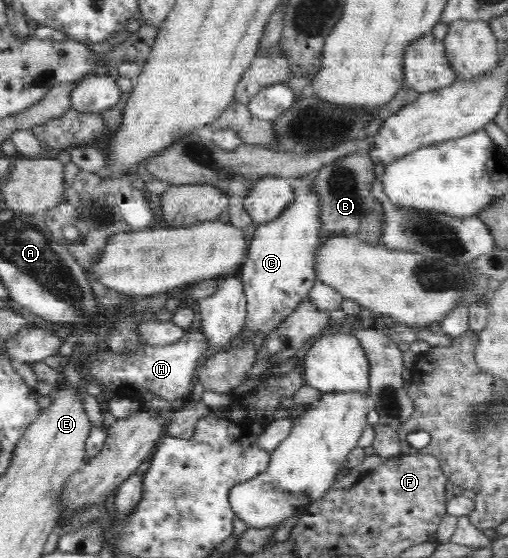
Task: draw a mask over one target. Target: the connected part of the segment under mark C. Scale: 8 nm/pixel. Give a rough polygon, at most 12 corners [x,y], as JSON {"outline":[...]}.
{"outline":[[311,175],[254,226],[237,273],[246,327],[267,337],[316,282],[321,239]]}

